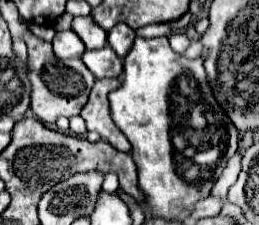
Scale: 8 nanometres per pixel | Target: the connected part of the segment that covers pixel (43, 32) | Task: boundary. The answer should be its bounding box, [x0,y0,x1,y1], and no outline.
[29,24,56,42]

